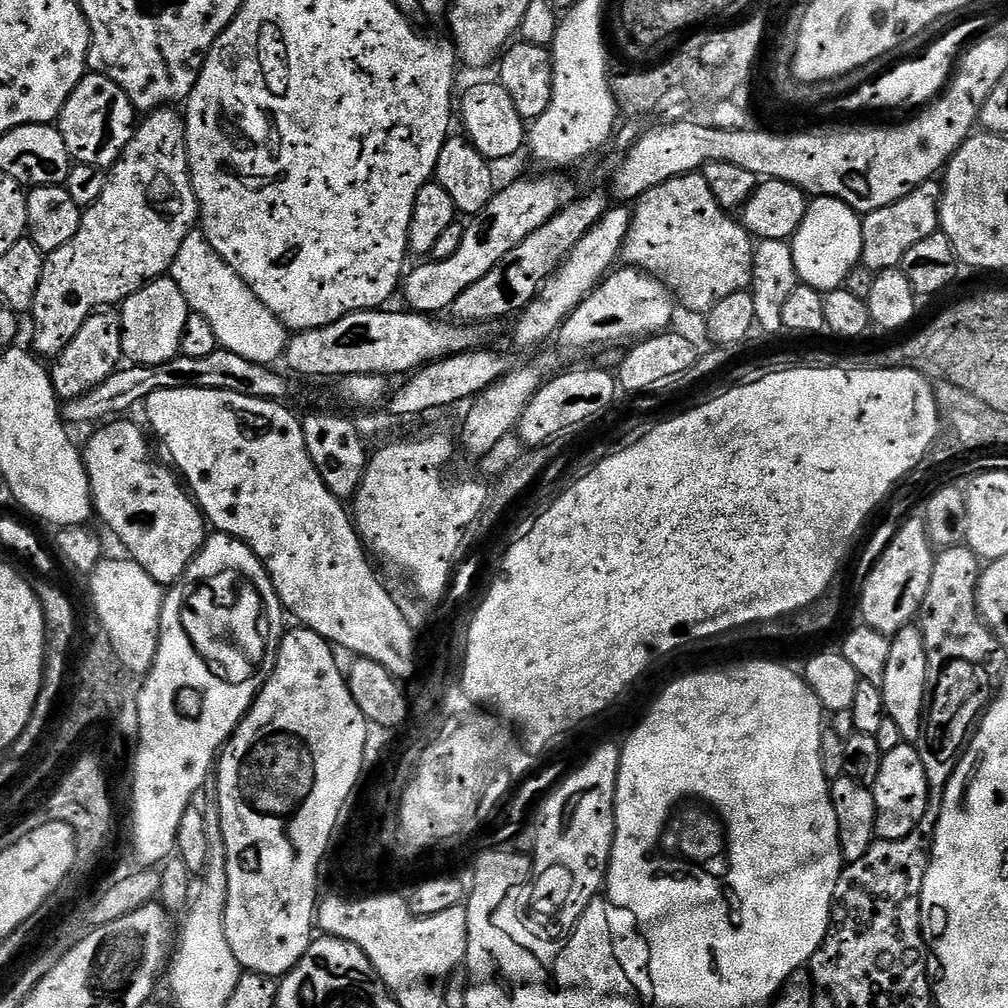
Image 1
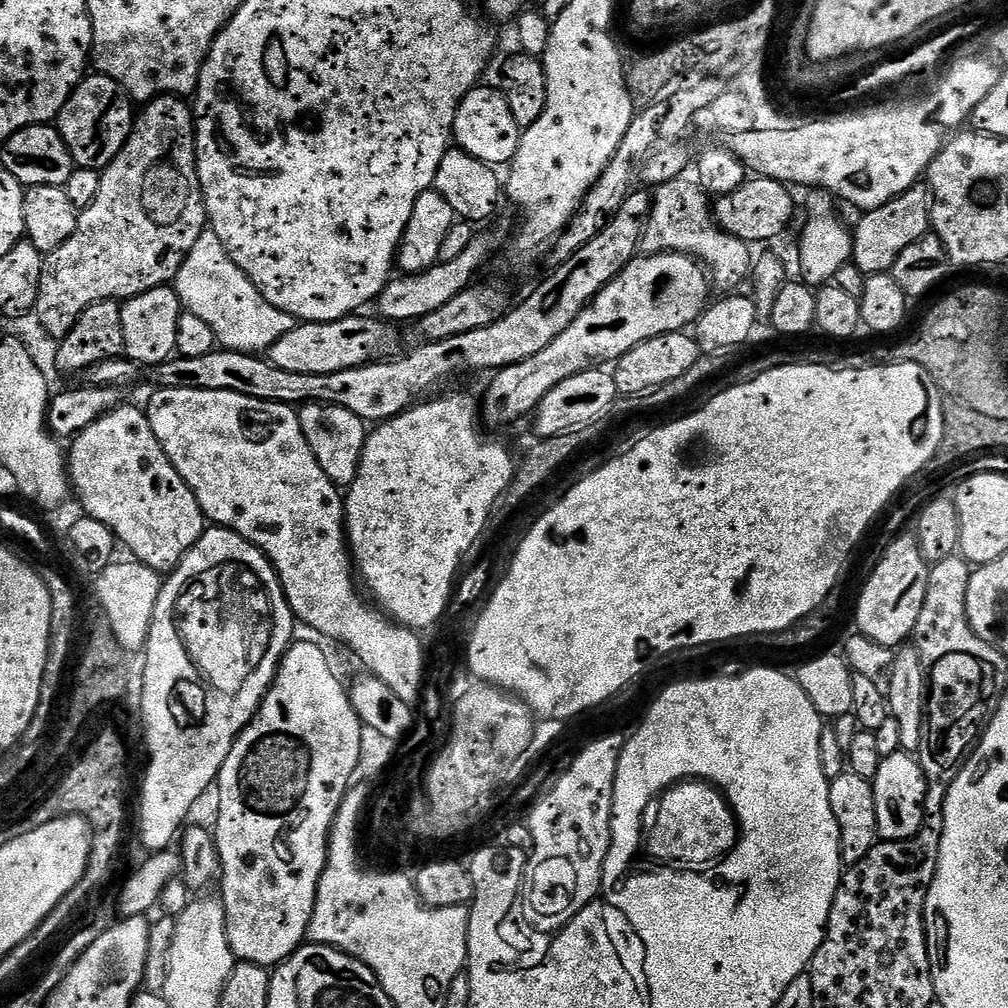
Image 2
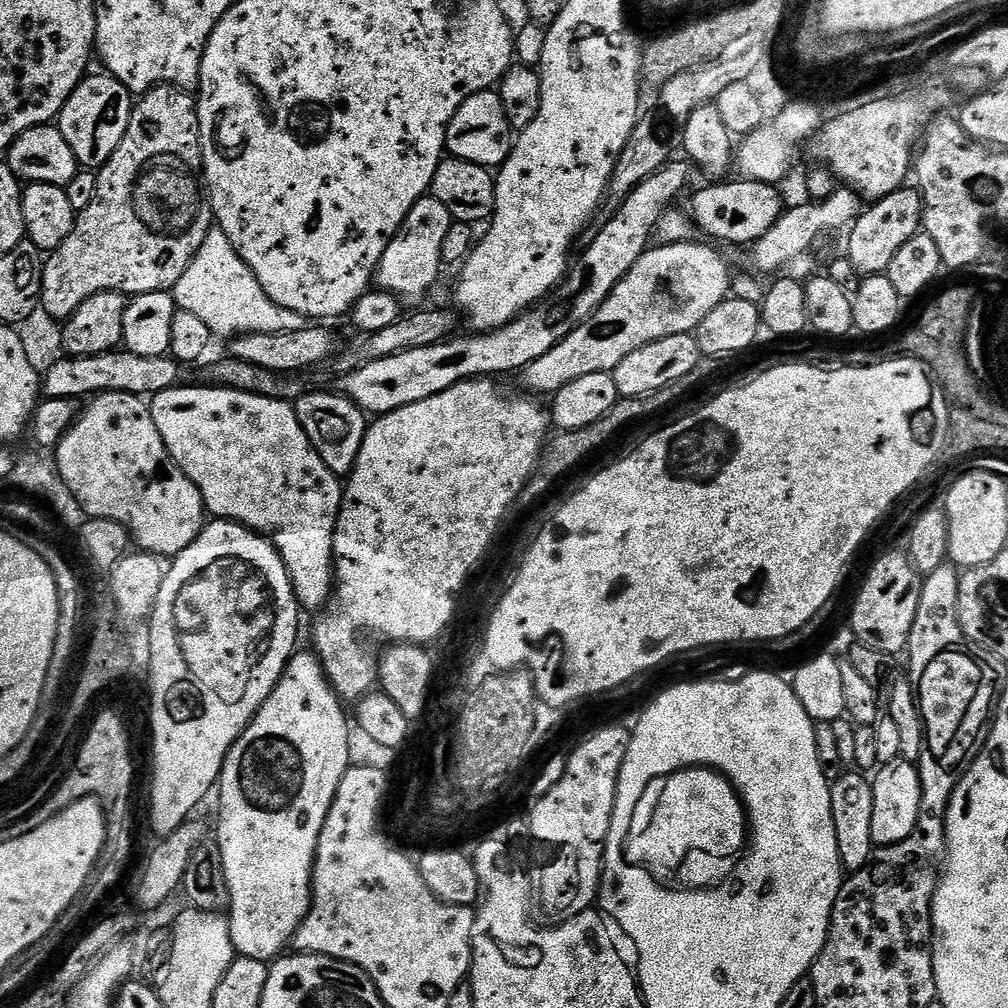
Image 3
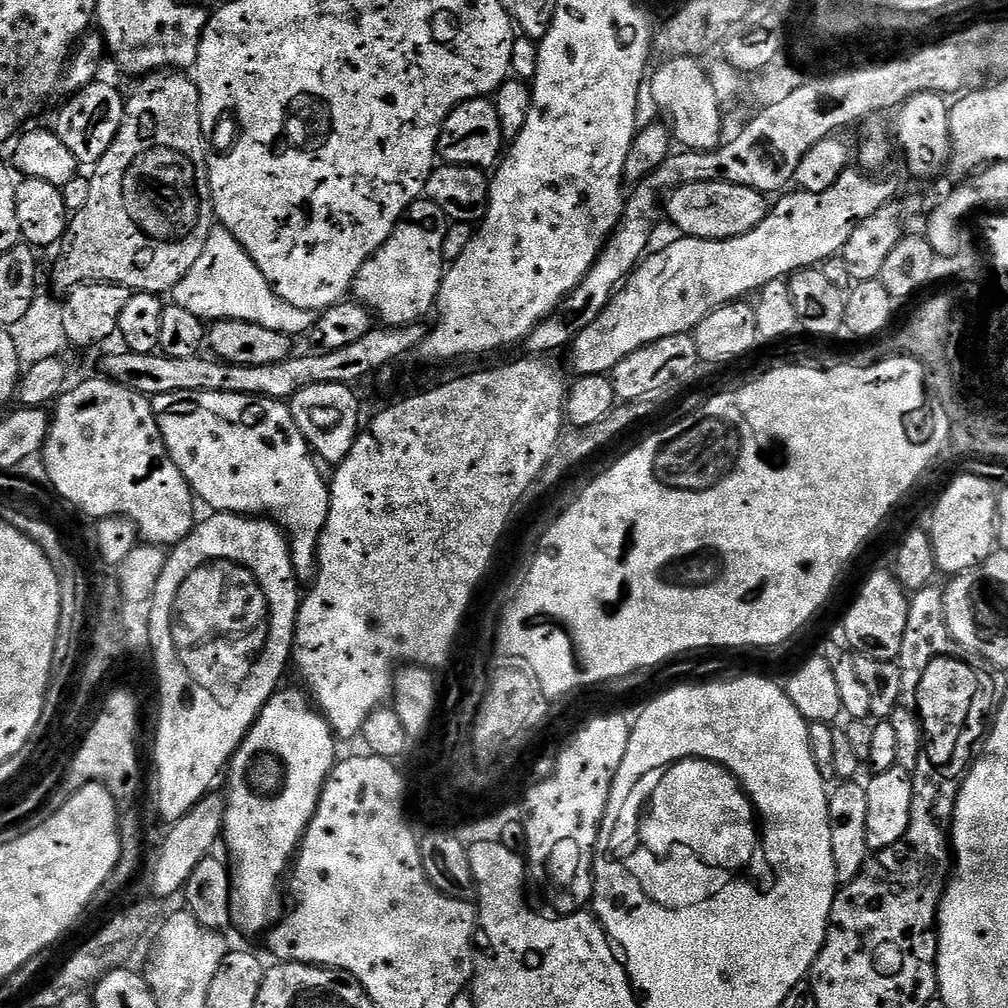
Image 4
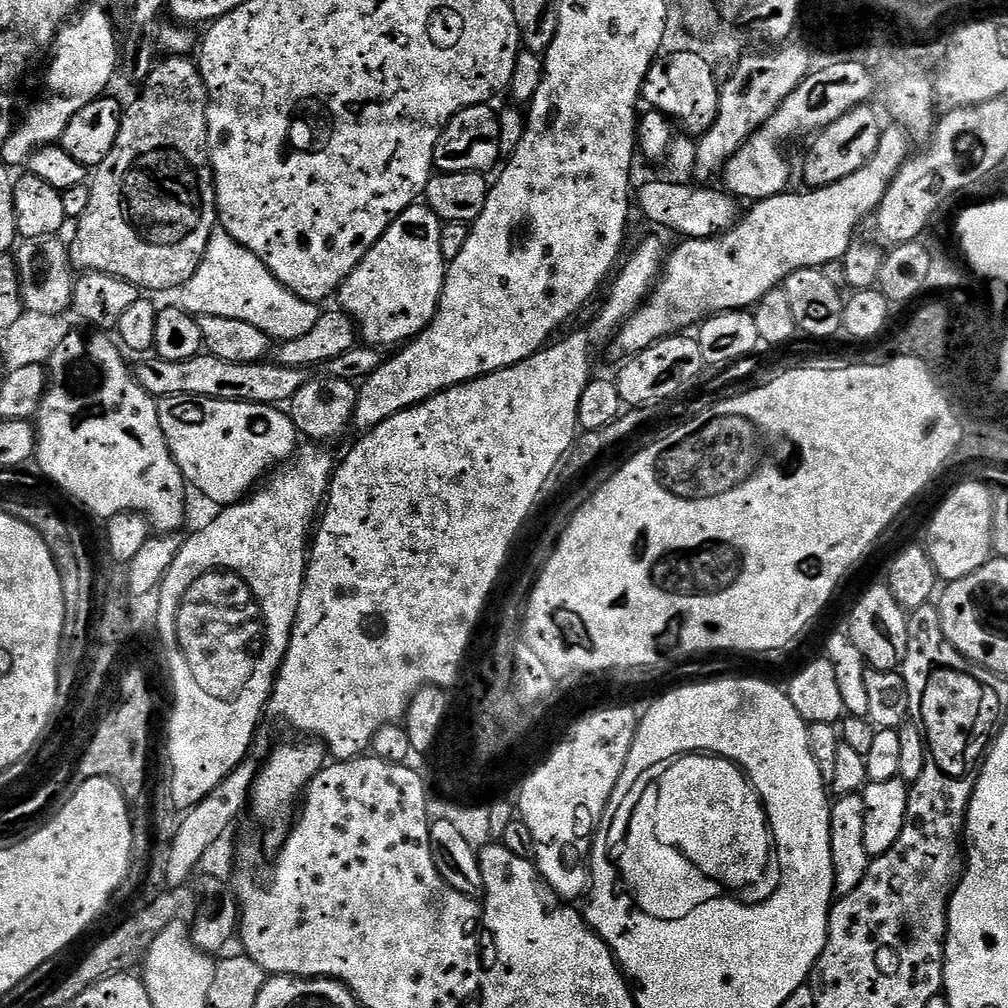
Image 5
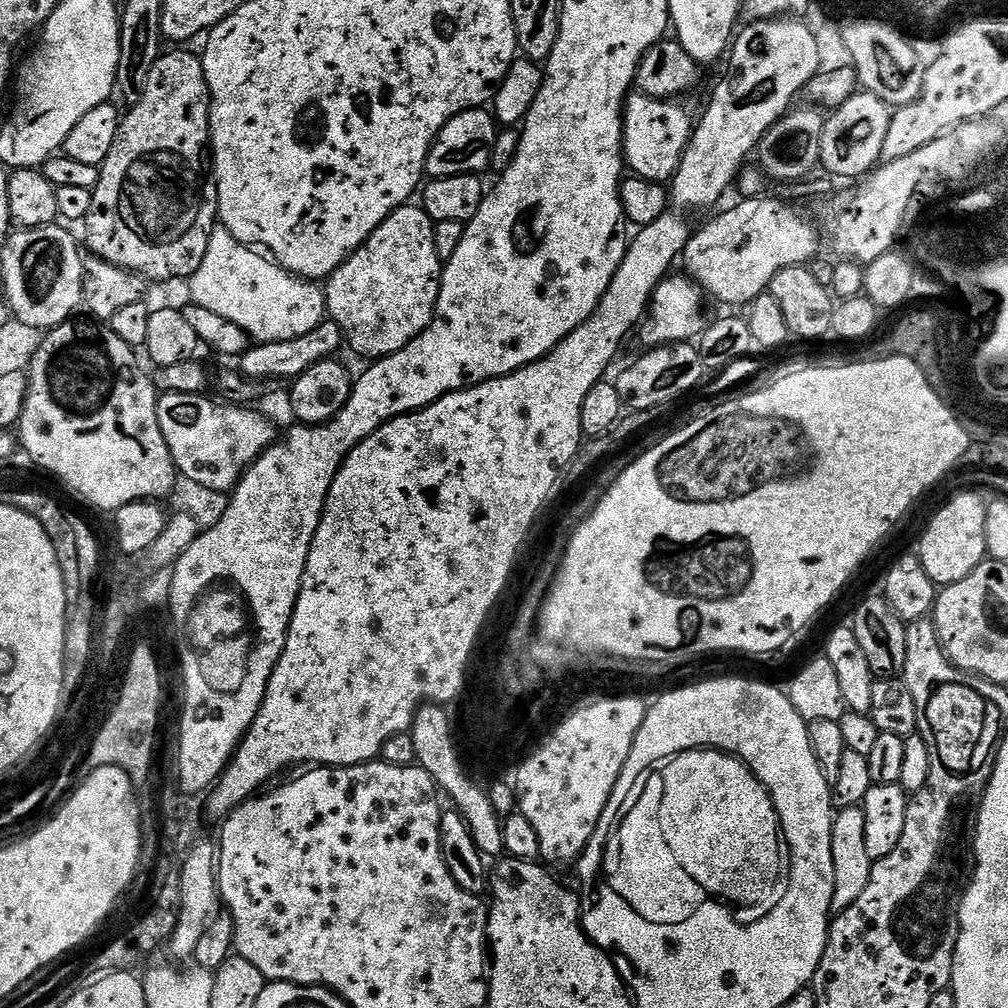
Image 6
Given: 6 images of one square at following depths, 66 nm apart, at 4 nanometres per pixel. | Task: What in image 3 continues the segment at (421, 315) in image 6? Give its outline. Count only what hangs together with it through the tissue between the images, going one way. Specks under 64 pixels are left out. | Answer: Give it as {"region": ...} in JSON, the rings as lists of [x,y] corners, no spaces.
{"region":[[[431,194],[421,196],[410,214],[406,214],[395,238],[386,246],[386,254],[382,254],[380,265],[376,268],[375,283],[397,298],[426,295],[440,276],[440,268],[444,264],[442,242],[446,242],[446,234],[450,234],[452,223],[450,210],[446,210],[438,198]]]}

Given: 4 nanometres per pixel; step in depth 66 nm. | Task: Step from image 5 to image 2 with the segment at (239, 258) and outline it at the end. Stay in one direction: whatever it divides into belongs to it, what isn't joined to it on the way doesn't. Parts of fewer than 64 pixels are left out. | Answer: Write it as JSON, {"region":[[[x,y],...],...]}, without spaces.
{"region":[[[204,231],[194,242],[194,250],[186,254],[186,260],[178,270],[174,281],[176,297],[181,302],[183,311],[198,314],[210,330],[214,330],[217,345],[229,352],[267,353],[284,334],[298,325],[296,319],[278,306],[270,306],[266,298],[250,282],[250,278],[226,254],[218,234]]]}

